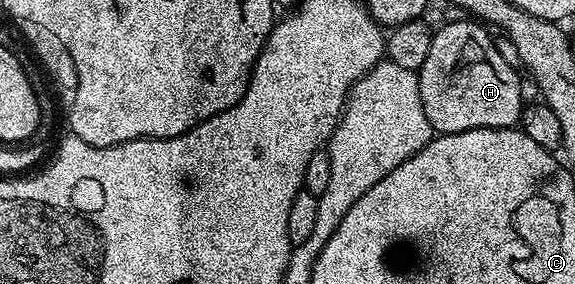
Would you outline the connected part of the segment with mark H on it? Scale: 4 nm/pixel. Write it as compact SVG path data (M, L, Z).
M464 20L434 32L429 55L418 69L425 117L436 134L515 127L525 106L519 75L497 49L487 29L476 20Z

